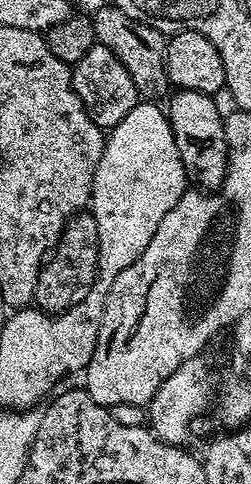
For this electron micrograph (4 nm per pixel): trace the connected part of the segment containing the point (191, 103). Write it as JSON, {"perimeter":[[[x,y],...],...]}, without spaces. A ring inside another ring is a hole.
{"perimeter":[[[196,90],[175,91],[168,100],[168,115],[176,138],[176,150],[180,150],[180,162],[186,171],[187,181],[198,190],[217,190],[222,187],[226,177],[228,149],[224,112],[218,109],[214,100],[217,99],[211,93]]]}

